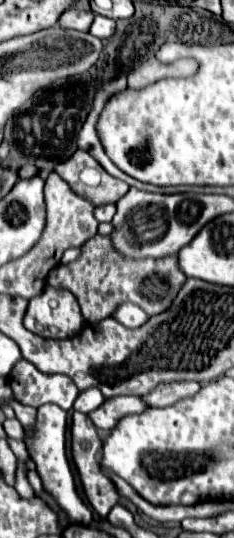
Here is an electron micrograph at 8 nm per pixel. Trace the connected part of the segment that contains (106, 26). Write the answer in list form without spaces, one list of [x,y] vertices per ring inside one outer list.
[[[94,16],[94,24],[90,28],[90,34],[94,34],[96,38],[110,38],[114,34],[114,28],[116,28],[116,22],[110,20],[110,18],[104,18],[104,16]]]

